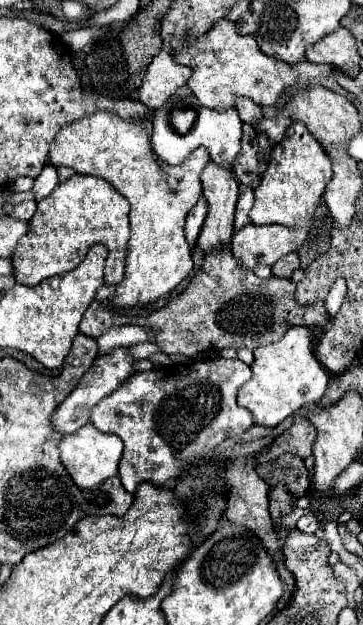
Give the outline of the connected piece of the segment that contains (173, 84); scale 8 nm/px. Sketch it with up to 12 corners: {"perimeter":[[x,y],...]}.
{"perimeter":[[168,52],[152,58],[138,98],[158,110],[192,70]]}

